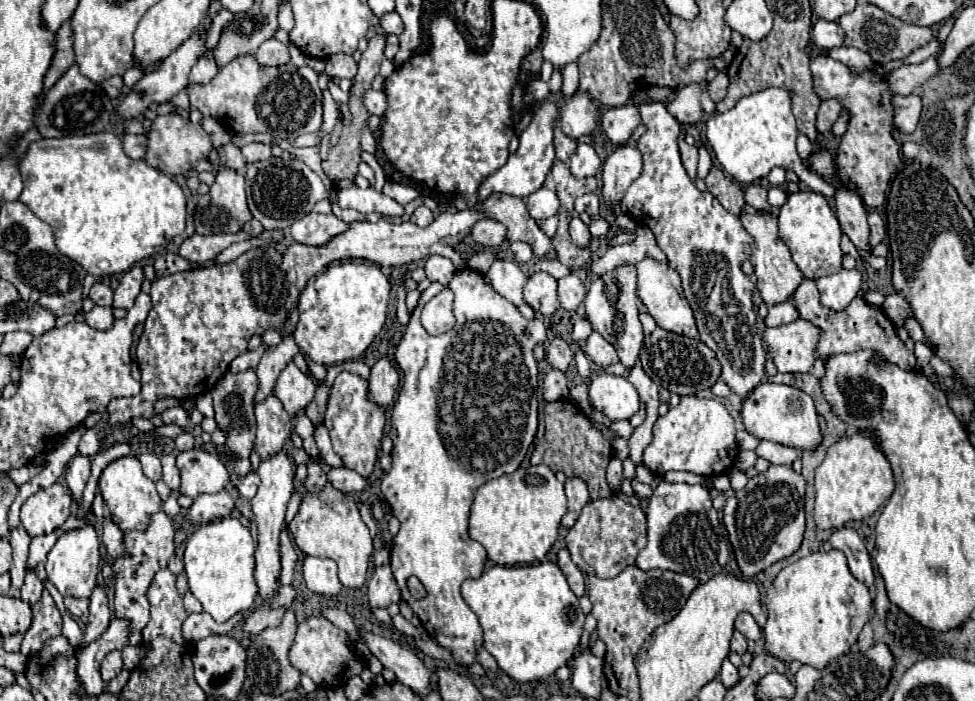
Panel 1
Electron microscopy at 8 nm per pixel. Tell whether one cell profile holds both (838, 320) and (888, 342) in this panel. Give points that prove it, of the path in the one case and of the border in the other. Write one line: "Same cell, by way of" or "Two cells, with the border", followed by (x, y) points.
Same cell, by way of (840, 331)

